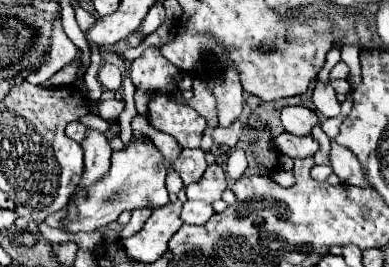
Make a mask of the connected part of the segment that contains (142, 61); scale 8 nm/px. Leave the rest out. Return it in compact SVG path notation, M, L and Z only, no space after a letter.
M157 48L145 50L129 70L129 78L139 90L175 90L179 70L161 56Z

